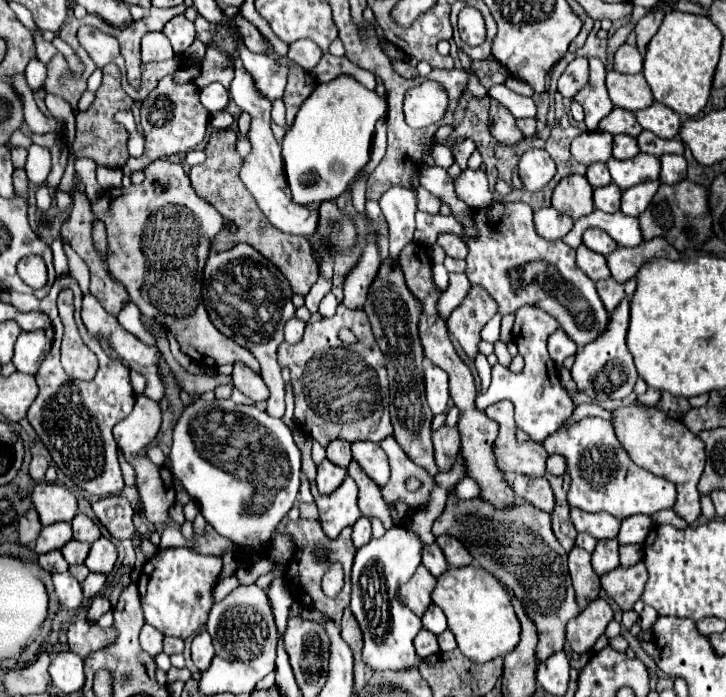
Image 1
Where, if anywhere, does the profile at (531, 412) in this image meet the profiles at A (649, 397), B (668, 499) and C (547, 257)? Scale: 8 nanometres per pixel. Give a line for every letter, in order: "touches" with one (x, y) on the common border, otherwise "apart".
A: apart
B: touches (554, 431)
C: touches (543, 309)

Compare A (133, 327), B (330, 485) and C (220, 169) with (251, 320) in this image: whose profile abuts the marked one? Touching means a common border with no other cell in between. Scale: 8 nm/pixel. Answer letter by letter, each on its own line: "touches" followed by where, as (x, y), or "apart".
A: apart
B: apart
C: touches (264, 256)

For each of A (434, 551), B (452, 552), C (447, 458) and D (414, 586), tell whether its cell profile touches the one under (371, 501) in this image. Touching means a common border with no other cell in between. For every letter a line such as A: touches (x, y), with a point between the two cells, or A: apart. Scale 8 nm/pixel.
A: apart
B: apart
C: apart
D: apart

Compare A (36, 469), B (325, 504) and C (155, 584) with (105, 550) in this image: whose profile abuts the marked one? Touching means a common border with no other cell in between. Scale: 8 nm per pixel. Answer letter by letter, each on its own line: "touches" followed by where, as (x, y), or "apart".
A: apart
B: apart
C: apart

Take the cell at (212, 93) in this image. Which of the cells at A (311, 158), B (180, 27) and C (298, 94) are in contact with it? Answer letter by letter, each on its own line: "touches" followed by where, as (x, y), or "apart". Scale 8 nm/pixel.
A: apart
B: apart
C: apart

